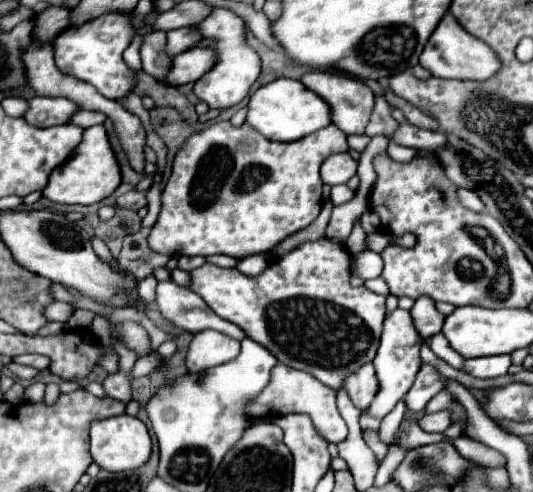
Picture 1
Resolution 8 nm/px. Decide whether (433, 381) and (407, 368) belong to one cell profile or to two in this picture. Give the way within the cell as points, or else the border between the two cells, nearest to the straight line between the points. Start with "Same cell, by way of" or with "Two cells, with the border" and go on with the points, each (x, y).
Two cells, with the border (404, 399), (413, 385), (421, 366), (424, 364)

